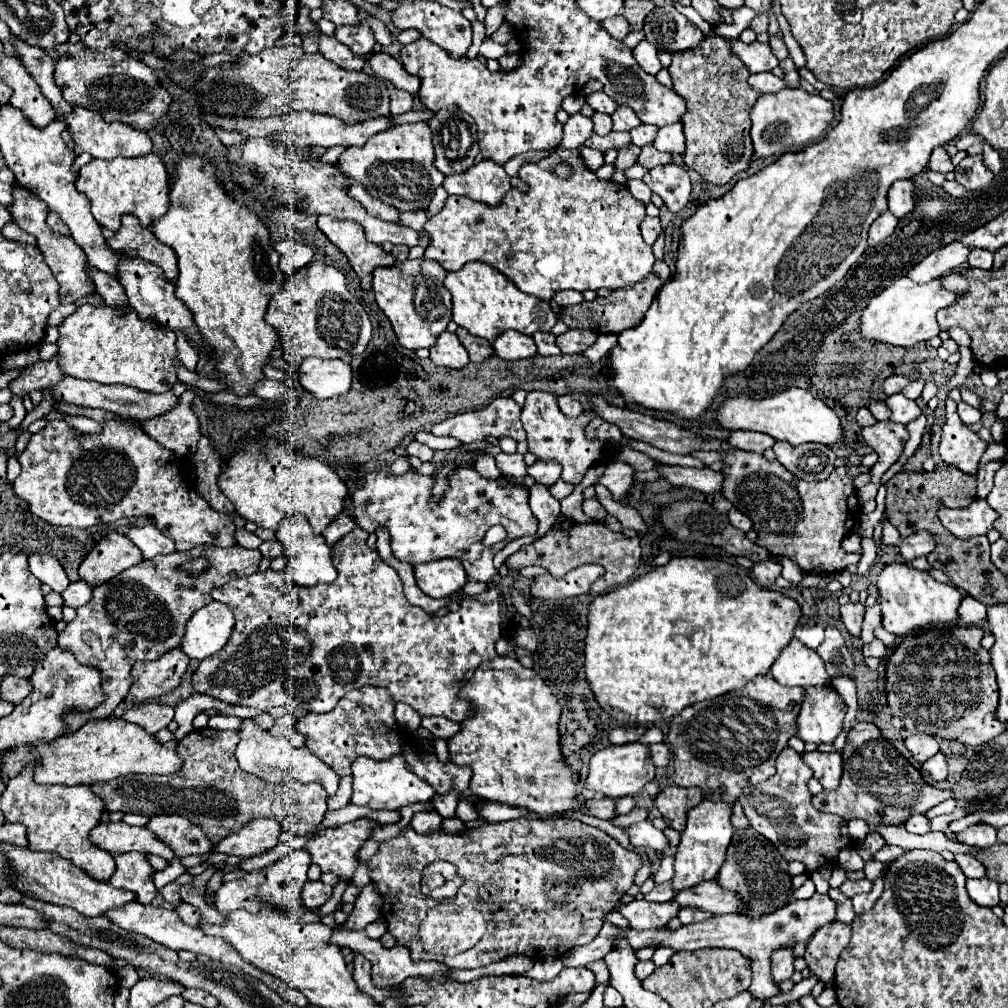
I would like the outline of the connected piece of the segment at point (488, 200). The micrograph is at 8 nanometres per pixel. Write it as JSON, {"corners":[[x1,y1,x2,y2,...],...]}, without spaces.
{"corners":[[481,160,463,174,447,176,443,188,447,190,447,194,467,196,471,200,495,206,509,192,511,184,503,166,493,164,489,160]]}

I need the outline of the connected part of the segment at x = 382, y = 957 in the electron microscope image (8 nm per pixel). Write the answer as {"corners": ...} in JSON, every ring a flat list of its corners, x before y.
{"corners":[[333,928,333,934,329,938,329,944,337,944,337,946,347,946,353,952,363,954,365,958,371,960,373,964,373,984,379,988,385,986,393,986,393,984,401,984,405,978,409,976,425,976,429,980,447,980,445,972,449,970,445,964,439,962,413,962,409,956,409,950,403,946,393,946,393,948,383,948,379,940,373,940,365,934,365,930,349,930,349,928]]}

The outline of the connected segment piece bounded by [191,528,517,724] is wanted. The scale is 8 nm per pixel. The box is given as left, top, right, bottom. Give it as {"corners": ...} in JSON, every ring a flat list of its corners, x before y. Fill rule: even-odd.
{"corners":[[355,528,351,530,349,534,345,534,333,548,331,548,331,558,333,558,333,566,337,568,339,576,331,582,331,584,315,584,315,588,301,588,297,586,289,574,285,572,275,572,275,570,265,570,265,572,255,572,251,576,243,576,243,578,235,578,231,582,227,582,225,586,219,586,211,592,211,598,217,600,217,602,223,602,227,604,233,614,235,614,235,632,231,634,231,640,223,646,223,652,207,658,207,660,201,660,197,670,193,672,191,676,191,684,193,684,193,690,199,692,199,694,207,694,207,696,213,696,221,702,227,702,227,704,233,704,233,706,253,706,253,708,261,708,261,710,269,710,273,706,285,706,285,704,291,704,295,702,297,706,303,706,307,708,309,712,329,712,333,710,333,706,353,688,361,688,361,686,383,686,391,698,395,702,405,702,409,704,413,710,419,712,419,716,443,716,447,720,453,720,453,722,465,722,469,716,471,716,471,702,461,698,459,692,463,688,463,684,467,680,471,680,473,672,479,668,479,664,487,662,487,660,493,660,497,656,497,650,495,650,495,642,499,638,505,636,505,628,515,628,515,606,511,602,511,594,509,592,499,592,499,598,495,602,479,602,475,598,469,598,469,600,461,600,461,606,457,612,449,612,445,616,433,616,433,614,427,614,425,610,421,608,415,608,407,602,407,598,403,596,403,582,399,578,399,574,389,566,385,564,379,554,375,550,371,550,365,542,367,542,367,532,363,528],[501,606,507,606,507,616,501,614]]}

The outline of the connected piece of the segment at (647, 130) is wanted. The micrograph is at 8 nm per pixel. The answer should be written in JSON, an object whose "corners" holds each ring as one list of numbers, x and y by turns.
{"corners":[[641,124,641,126,637,126,637,128,633,128,633,130,631,130,631,142,633,142,635,146,647,146,647,144,651,144,651,142,653,142,653,138,655,138,657,130,659,130,657,126]]}

